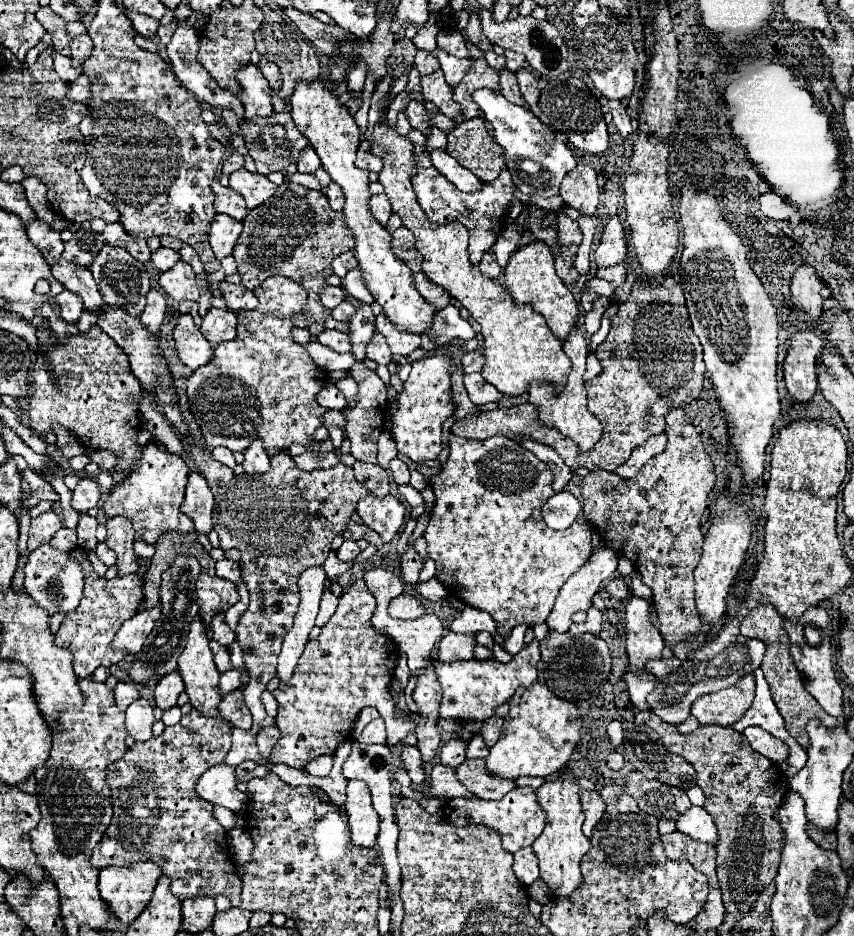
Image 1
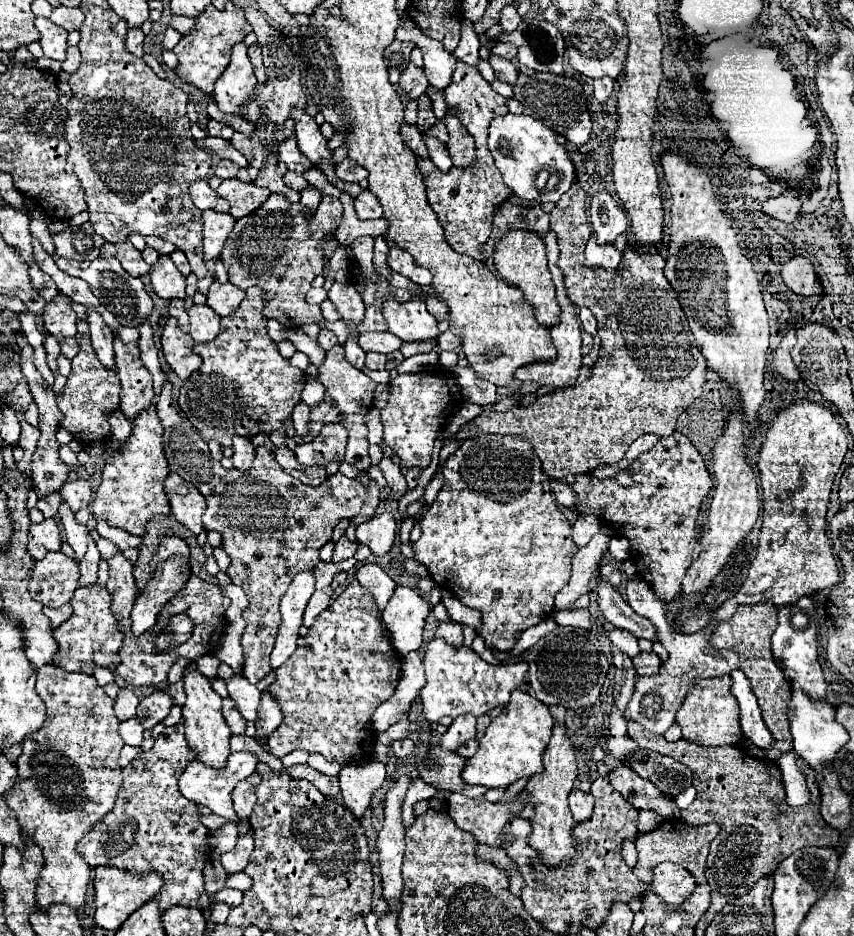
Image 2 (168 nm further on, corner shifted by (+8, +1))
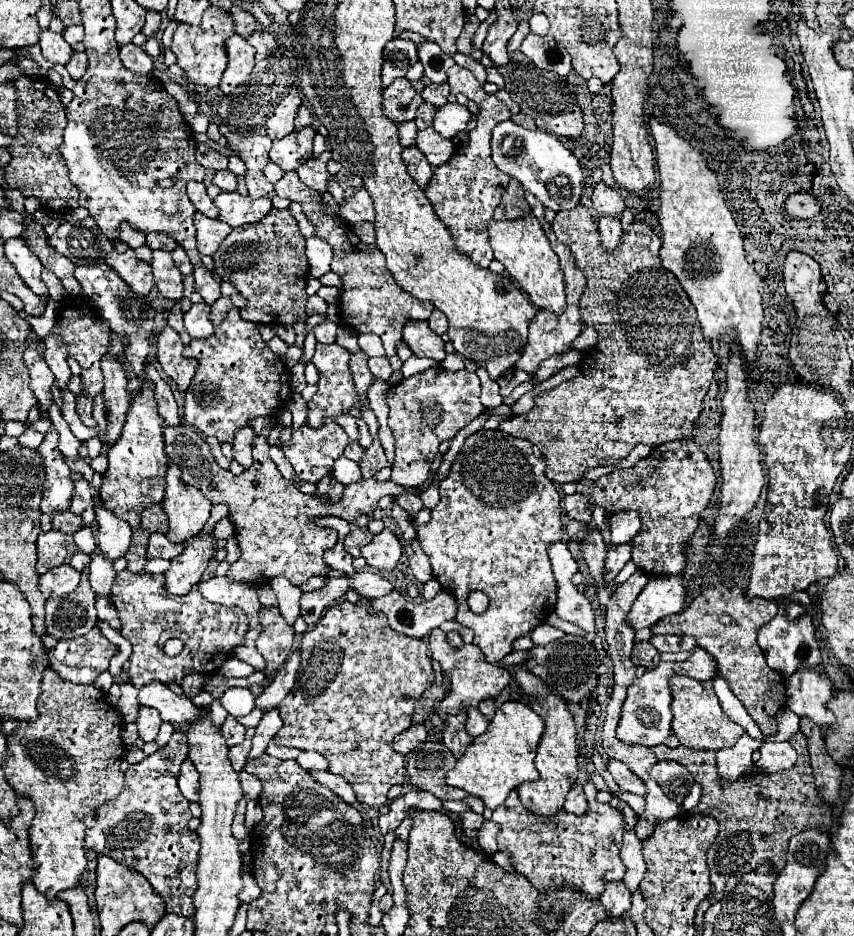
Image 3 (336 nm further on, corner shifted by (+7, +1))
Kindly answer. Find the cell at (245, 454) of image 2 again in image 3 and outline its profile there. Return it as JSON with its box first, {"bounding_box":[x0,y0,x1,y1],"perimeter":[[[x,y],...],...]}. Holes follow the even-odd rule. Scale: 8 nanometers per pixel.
{"bounding_box":[232,427,254,469],"perimeter":[[[242,427],[242,431],[236,431],[234,443],[232,443],[232,457],[248,469],[252,463],[252,439],[254,439],[254,429],[252,427]]]}

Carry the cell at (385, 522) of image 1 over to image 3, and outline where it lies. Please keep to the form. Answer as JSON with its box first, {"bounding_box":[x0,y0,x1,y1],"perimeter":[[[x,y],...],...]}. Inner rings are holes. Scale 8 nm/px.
{"bounding_box":[362,529,402,571],"perimeter":[[[384,529],[372,539],[370,545],[362,547],[362,557],[378,571],[392,571],[402,557],[402,545],[392,531]]]}

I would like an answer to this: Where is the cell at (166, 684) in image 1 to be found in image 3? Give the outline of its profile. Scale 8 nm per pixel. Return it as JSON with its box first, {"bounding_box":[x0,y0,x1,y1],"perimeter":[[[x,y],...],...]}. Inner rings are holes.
{"bounding_box":[138,707,162,741],"perimeter":[[[142,707],[140,709],[140,715],[138,715],[138,737],[142,741],[154,741],[156,735],[158,735],[158,727],[160,727],[162,719],[160,719],[160,713],[152,707]]]}

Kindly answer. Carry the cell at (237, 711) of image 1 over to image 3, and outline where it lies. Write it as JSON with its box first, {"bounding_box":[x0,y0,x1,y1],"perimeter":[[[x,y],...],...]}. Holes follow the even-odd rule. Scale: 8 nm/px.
{"bounding_box":[220,715,246,747],"perimeter":[[[228,715],[228,719],[226,719],[224,725],[220,727],[220,731],[222,731],[224,739],[226,739],[226,745],[228,745],[228,747],[234,747],[234,745],[240,745],[240,743],[244,741],[244,731],[246,731],[246,727],[240,725],[234,717]]]}

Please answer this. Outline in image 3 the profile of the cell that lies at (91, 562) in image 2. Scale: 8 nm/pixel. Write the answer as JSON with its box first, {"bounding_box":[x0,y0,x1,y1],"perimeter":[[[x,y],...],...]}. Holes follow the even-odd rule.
{"bounding_box":[46,573,98,639],"perimeter":[[[84,573],[78,589],[62,599],[46,601],[46,635],[54,639],[72,639],[94,629],[98,617],[94,607],[96,595]]]}

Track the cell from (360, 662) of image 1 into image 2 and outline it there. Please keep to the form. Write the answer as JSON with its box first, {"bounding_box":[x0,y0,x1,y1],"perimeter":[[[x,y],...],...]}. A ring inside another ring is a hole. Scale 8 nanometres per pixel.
{"bounding_box":[267,579,401,765],"perimeter":[[[353,579],[343,593],[333,599],[327,611],[317,617],[317,621],[309,627],[309,633],[297,641],[295,653],[275,673],[277,679],[267,691],[275,695],[283,711],[283,723],[267,739],[269,753],[283,759],[293,749],[305,749],[309,753],[321,753],[327,759],[339,759],[347,765],[351,761],[361,761],[371,753],[375,739],[369,725],[371,715],[379,703],[393,695],[401,675],[401,657],[393,651],[389,633],[381,621],[377,623],[377,605],[373,595]]]}

